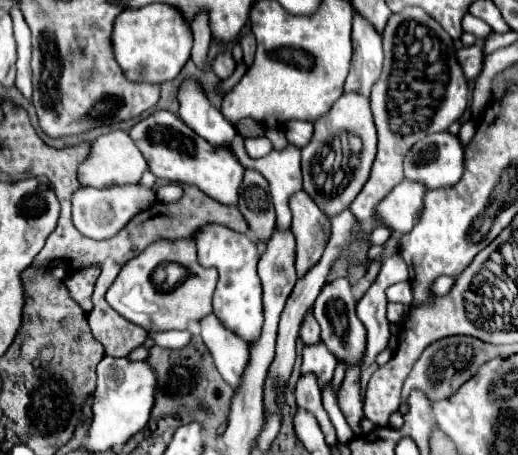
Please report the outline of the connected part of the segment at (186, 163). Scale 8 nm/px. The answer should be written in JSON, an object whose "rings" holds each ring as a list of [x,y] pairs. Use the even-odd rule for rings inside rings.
{"rings":[[[155,110],[145,120],[137,122],[129,134],[133,136],[133,142],[137,148],[141,148],[141,154],[145,156],[149,170],[157,178],[165,178],[171,182],[181,184],[193,184],[199,190],[203,190],[207,196],[221,204],[237,206],[239,200],[239,186],[243,182],[245,168],[233,154],[229,146],[213,146],[199,134],[195,134],[181,118],[177,118],[173,112],[167,110]]]}

